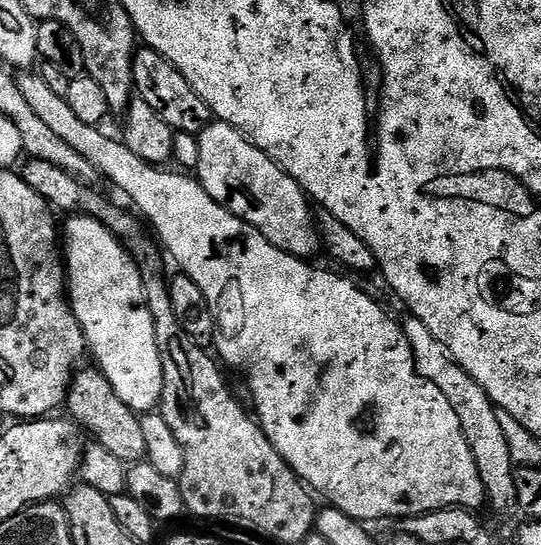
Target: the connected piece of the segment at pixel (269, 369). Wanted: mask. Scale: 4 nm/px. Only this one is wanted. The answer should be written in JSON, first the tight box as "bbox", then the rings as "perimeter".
{"bbox":[16,73,486,521],"perimeter":[[[21,73],[16,76],[16,80],[19,85],[19,93],[23,93],[23,97],[27,97],[27,105],[31,105],[32,111],[62,141],[67,141],[67,145],[71,145],[71,149],[75,149],[75,153],[79,153],[79,157],[87,157],[87,161],[91,161],[91,165],[97,170],[98,176],[105,178],[106,175],[111,182],[117,185],[118,189],[138,207],[136,210],[143,216],[144,222],[151,228],[152,234],[159,240],[160,246],[167,252],[168,258],[170,260],[173,258],[181,266],[178,268],[183,274],[191,277],[191,281],[195,281],[195,285],[199,285],[199,289],[203,289],[217,326],[213,334],[216,358],[226,368],[229,366],[231,370],[241,374],[242,381],[249,386],[249,395],[253,398],[254,408],[252,407],[252,410],[255,412],[257,422],[261,424],[263,433],[271,441],[271,445],[275,445],[279,457],[283,457],[283,461],[287,461],[289,468],[298,475],[306,488],[312,489],[318,496],[321,494],[328,506],[338,507],[340,511],[347,513],[353,519],[362,521],[370,521],[369,519],[404,521],[413,515],[442,511],[444,507],[477,509],[480,503],[486,502],[485,486],[479,481],[479,469],[475,469],[475,457],[471,457],[471,449],[467,449],[467,441],[463,437],[463,429],[459,429],[459,417],[455,417],[455,409],[451,409],[447,397],[443,397],[443,393],[439,389],[435,389],[435,385],[431,385],[431,381],[427,381],[413,366],[411,345],[407,341],[402,324],[396,323],[367,292],[360,291],[351,280],[344,279],[344,277],[349,278],[344,274],[341,276],[336,275],[333,271],[320,271],[319,268],[312,267],[314,265],[312,262],[297,259],[291,253],[271,245],[271,241],[267,241],[267,237],[263,237],[263,233],[259,233],[259,229],[247,225],[223,205],[214,201],[192,174],[182,173],[177,169],[165,171],[169,169],[151,165],[147,161],[135,157],[135,153],[131,153],[131,149],[127,149],[125,142],[117,140],[116,143],[111,136],[104,135],[104,130],[101,127],[83,125],[83,121],[79,121],[79,117],[75,117],[71,105],[67,105],[67,101],[63,97],[57,96],[49,88],[47,81],[43,81],[40,73]]]}

